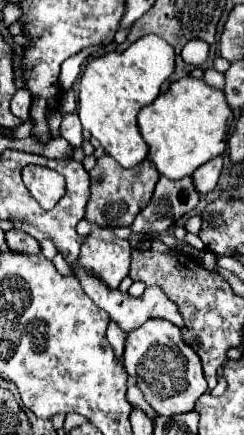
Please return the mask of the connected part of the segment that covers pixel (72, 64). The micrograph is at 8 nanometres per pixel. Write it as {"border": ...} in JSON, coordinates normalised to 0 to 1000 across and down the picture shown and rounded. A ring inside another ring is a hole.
{"border":[[[357,108],[357,113],[340,113],[340,117],[307,122],[299,131],[283,131],[283,136],[275,136],[275,140],[250,149],[242,195],[250,195],[266,209],[299,200],[299,191],[307,191],[307,182],[316,182],[316,172],[324,172],[324,163],[332,163],[340,140],[348,140],[365,126],[398,122],[398,113],[406,113],[406,108]]]}

